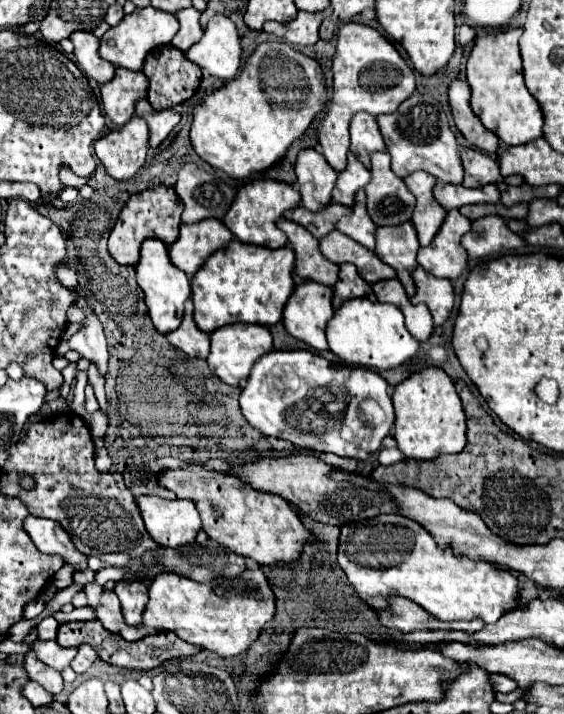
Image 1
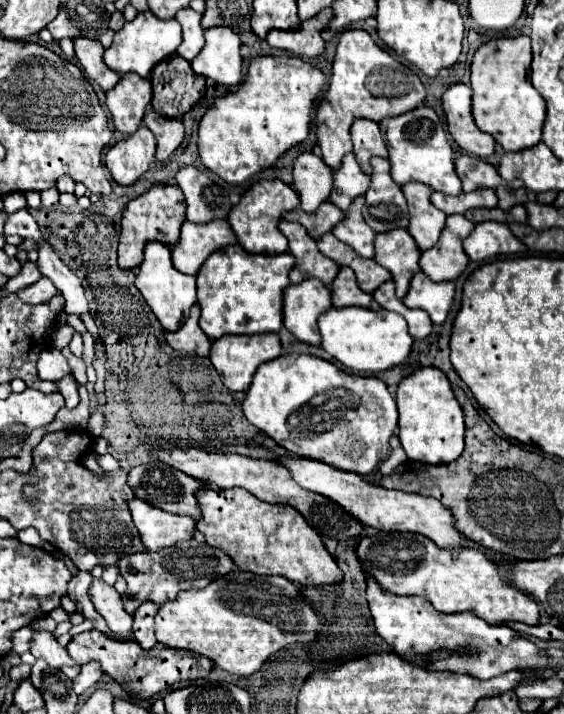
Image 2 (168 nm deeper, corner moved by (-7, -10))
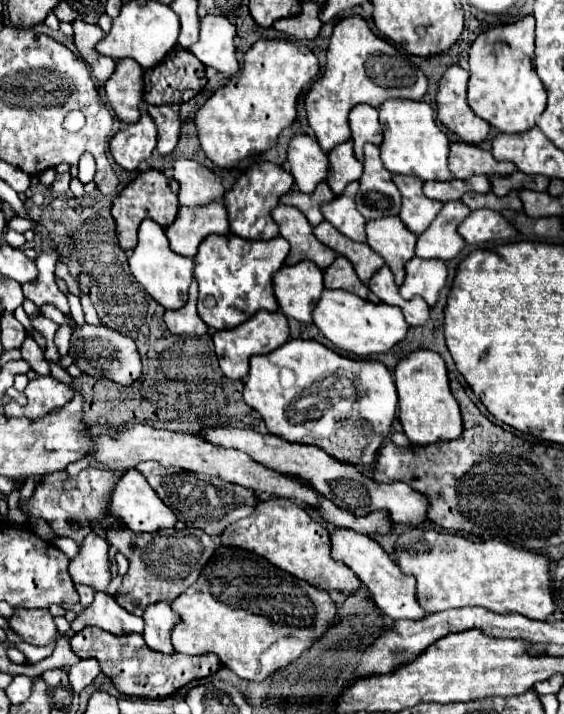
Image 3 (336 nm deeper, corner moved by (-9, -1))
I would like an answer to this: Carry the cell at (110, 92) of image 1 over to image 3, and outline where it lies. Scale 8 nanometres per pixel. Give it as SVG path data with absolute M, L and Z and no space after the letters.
M132 58L118 60L118 66L104 90L110 106L124 124L138 122L140 104L144 100L144 72L138 62Z

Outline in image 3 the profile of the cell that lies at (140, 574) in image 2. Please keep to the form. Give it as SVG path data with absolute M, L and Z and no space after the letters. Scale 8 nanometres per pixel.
M128 528L108 530L108 542L118 548L118 552L124 554L130 562L128 574L124 576L122 586L116 592L116 602L136 616L142 616L148 604L160 600L172 602L174 598L178 598L190 584L198 580L202 568L218 548L216 540L198 528L170 528L160 530L156 534L138 534Z

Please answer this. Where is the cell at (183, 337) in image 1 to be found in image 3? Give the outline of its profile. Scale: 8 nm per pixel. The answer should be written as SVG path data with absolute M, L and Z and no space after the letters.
M194 282L190 286L186 306L180 310L166 310L164 322L172 334L196 334L196 336L208 334L208 326L198 316L196 298L198 298L198 284Z

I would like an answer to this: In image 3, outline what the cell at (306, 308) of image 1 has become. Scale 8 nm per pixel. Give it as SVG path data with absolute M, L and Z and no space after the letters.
M310 260L282 266L274 274L274 294L280 310L298 322L312 322L312 310L318 304L322 290L322 270Z

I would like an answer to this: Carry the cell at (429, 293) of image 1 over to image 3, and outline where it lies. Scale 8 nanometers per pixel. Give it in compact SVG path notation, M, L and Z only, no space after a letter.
M414 256L406 264L406 278L400 286L402 298L410 300L412 296L422 296L428 306L434 306L438 302L440 290L446 286L448 280L448 268L442 260L422 260Z

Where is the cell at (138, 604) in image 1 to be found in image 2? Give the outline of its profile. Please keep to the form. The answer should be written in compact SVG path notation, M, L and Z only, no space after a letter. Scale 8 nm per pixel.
M144 603L136 615L134 615L134 639L144 647L152 649L156 645L154 637L154 615L158 613L158 605L154 603Z

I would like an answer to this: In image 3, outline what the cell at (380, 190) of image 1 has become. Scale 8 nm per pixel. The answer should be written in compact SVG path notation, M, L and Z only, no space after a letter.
M374 144L364 146L364 174L360 178L356 206L366 220L398 216L402 208L402 196L392 182L392 174L384 170L380 150Z

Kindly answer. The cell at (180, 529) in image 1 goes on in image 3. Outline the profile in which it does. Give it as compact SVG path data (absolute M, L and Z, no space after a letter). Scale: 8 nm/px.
M128 470L122 476L122 480L116 484L112 492L110 508L112 508L112 514L134 532L158 532L162 528L174 528L174 524L178 522L176 514L158 498L158 494L150 488L146 478L136 470Z

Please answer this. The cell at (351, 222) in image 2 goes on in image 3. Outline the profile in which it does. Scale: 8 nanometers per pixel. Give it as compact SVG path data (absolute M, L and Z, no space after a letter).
M358 182L348 184L346 190L336 200L322 206L322 214L334 228L338 228L350 240L366 242L366 220L356 210L358 186L360 186Z

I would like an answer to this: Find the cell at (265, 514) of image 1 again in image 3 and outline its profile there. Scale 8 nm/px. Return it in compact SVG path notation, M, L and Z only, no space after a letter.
M290 498L258 500L258 506L254 506L254 514L230 524L230 528L226 528L224 534L220 534L220 544L242 548L252 554L260 554L280 570L300 580L306 580L320 590L352 592L360 586L356 574L330 556L332 544L326 528Z

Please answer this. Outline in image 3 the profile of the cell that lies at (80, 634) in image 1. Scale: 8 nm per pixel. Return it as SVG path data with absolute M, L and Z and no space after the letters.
M86 628L74 634L70 640L72 650L80 658L96 658L100 662L102 672L114 682L114 686L132 698L166 698L176 692L180 686L190 684L196 678L210 676L218 670L220 660L216 654L200 654L200 656L186 656L186 654L162 654L154 652L146 646L142 634L106 634L98 628Z

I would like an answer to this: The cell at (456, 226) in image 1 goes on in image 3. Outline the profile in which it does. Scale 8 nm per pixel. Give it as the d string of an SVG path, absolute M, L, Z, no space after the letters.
M446 202L430 228L418 236L416 256L424 260L454 260L466 246L464 238L456 232L458 224L470 214L470 208L458 202Z

